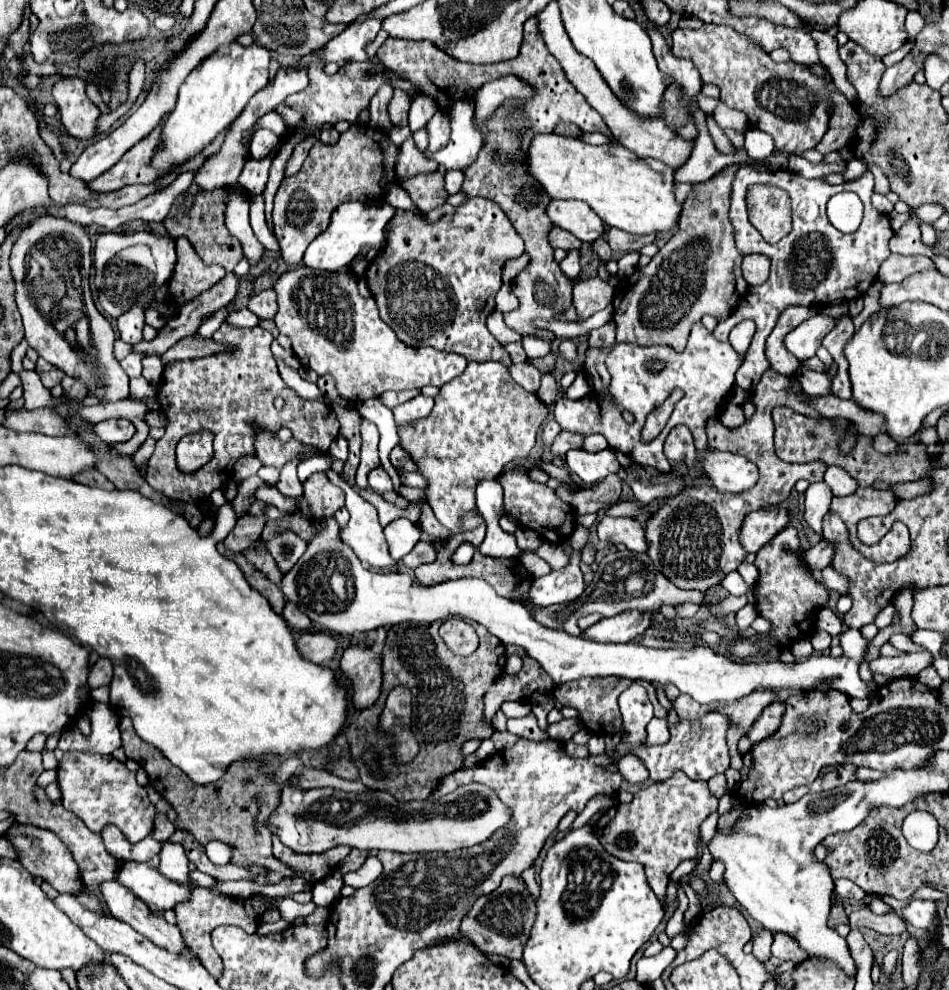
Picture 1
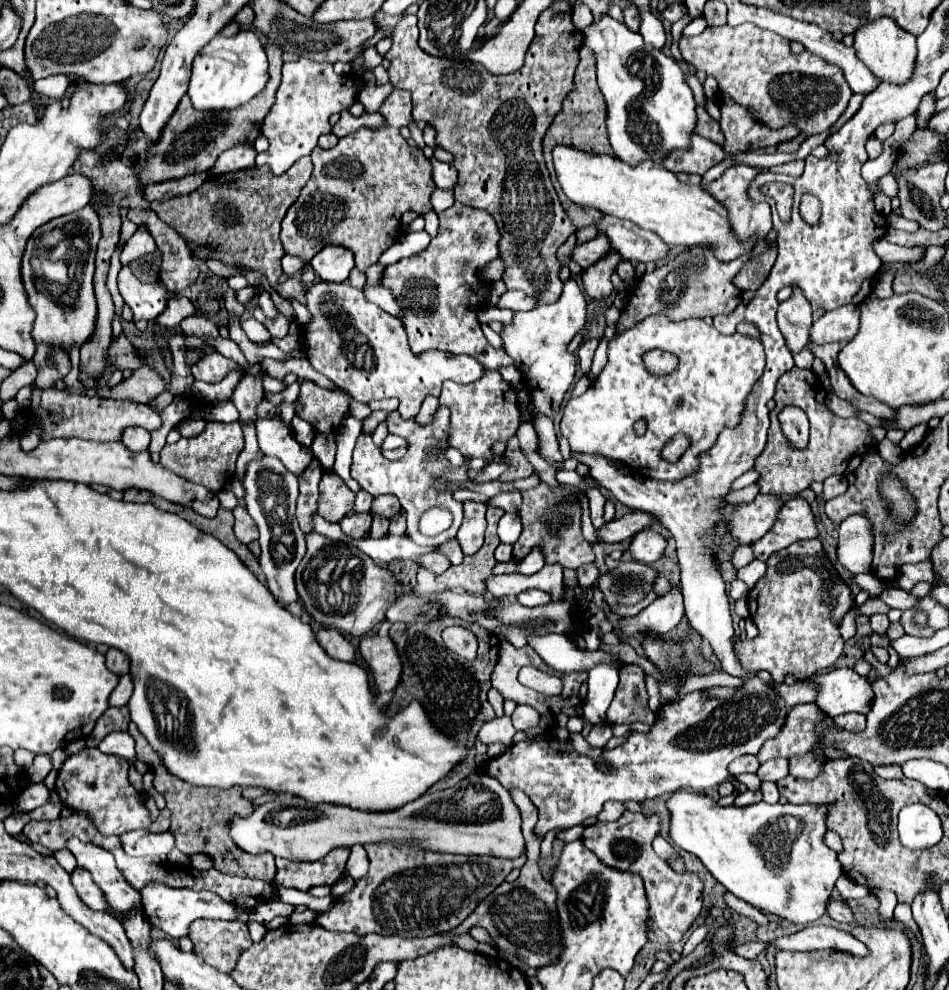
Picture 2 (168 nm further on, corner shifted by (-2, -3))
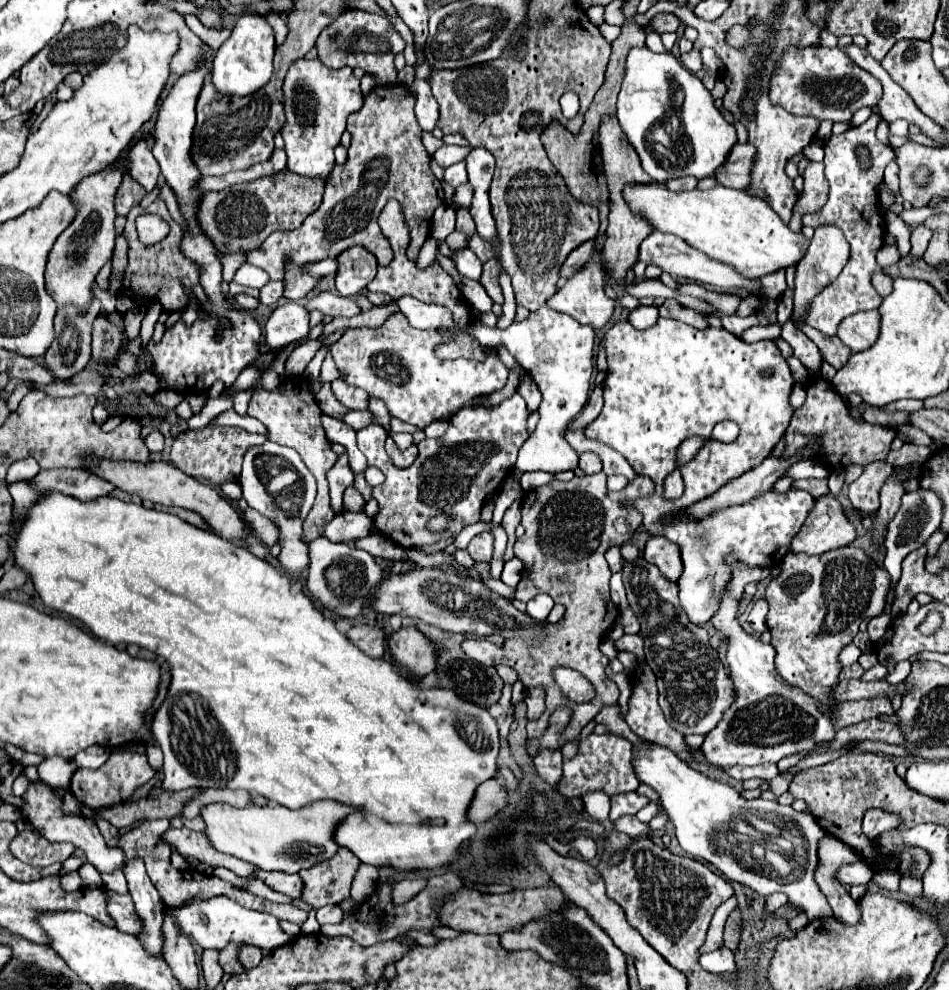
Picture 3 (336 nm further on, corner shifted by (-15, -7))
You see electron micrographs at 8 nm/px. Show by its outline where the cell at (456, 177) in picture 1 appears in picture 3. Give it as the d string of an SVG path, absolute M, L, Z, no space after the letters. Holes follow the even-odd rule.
M464 161L460 163L454 163L450 165L448 169L444 169L444 181L450 185L450 187L460 187L464 183L468 183L468 175L466 175L466 165Z

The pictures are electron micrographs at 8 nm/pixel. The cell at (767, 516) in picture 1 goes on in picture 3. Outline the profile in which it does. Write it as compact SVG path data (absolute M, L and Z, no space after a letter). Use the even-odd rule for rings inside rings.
M822 495L816 499L816 505L812 507L812 513L808 515L806 523L802 525L800 533L792 539L790 543L790 553L808 553L808 555L820 555L820 553L826 553L830 549L838 549L838 547L844 547L848 543L852 543L856 539L856 531L852 527L852 523L848 523L848 519L844 517L842 513L842 507L840 503L832 497L832 495Z

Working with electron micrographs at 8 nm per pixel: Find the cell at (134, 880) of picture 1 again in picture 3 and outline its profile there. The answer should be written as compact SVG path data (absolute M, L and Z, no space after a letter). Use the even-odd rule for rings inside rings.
M218 895L212 899L192 899L180 907L170 907L168 909L170 917L176 921L176 925L202 949L220 949L224 947L228 941L236 941L236 943L248 943L248 945L258 945L264 951L272 951L288 941L292 941L290 935L286 935L280 925L278 919L262 913L262 911L252 911L246 909L242 905L238 905L236 901Z

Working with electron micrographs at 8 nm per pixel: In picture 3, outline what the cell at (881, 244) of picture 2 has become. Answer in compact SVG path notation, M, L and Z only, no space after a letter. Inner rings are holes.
M884 245L876 255L880 267L890 267L896 263L896 245Z

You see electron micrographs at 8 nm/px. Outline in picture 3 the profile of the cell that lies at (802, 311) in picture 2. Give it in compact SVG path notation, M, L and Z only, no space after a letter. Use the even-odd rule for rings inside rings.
M824 225L824 227L818 227L812 241L810 241L810 247L806 251L806 255L800 259L798 263L798 269L796 269L796 289L794 289L794 313L792 313L792 321L804 321L804 315L810 311L810 303L814 301L814 297L826 287L830 285L830 281L834 281L842 267L846 265L848 261L848 255L850 255L850 245L848 241L844 239L844 235L840 233L840 229L832 227L832 225Z

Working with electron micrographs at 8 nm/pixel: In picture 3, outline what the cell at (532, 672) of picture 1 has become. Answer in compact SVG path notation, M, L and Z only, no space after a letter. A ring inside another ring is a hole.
M586 475L574 477L572 481L554 481L550 485L528 491L522 497L522 525L526 533L516 541L514 555L520 557L526 565L526 579L516 587L516 599L530 601L538 593L548 593L554 603L562 603L566 607L564 619L552 625L552 633L548 633L548 641L540 641L540 645L520 645L520 641L504 641L502 647L496 647L486 637L470 637L462 643L462 651L486 667L508 665L518 673L518 681L526 689L544 687L546 691L546 711L538 721L528 721L528 739L542 739L548 729L550 715L560 707L570 707L572 717L560 733L564 739L578 739L582 727L596 717L596 713L618 701L618 687L606 675L606 665L610 663L606 655L600 651L600 641L608 635L610 627L616 621L616 607L610 599L608 579L612 575L604 553L610 545L624 545L632 533L642 525L642 513L624 505L624 501L636 501L640 497L648 497L654 493L654 481L650 477L638 475L628 487L620 493L610 493L606 487L606 475ZM564 665L582 673L596 691L596 697L588 703L572 703L568 701L558 685L552 679L552 667Z

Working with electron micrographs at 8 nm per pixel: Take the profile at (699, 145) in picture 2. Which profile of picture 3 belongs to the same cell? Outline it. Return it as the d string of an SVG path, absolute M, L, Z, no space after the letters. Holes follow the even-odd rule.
M736 143L728 153L726 161L716 171L716 181L724 187L732 189L746 189L748 187L748 169L754 157L752 145Z

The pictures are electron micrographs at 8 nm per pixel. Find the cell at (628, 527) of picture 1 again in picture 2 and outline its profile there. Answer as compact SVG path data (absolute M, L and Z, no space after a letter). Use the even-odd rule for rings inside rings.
M643 529L631 539L631 557L639 563L653 565L663 557L665 547L667 547L667 541L661 533L653 529Z

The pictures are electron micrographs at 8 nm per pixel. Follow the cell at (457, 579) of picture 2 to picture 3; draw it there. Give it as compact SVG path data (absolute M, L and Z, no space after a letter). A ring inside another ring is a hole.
M514 501L514 503L508 507L508 511L506 511L506 515L504 515L504 519L502 519L500 525L502 525L502 529L508 533L508 547L506 547L506 551L504 551L504 561L508 561L510 557L514 557L512 547L514 547L514 541L517 539L514 531L516 531L516 527L520 525L520 501Z

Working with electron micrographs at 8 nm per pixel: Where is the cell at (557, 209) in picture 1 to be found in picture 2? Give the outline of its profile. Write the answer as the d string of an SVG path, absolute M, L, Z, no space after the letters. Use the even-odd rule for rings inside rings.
M605 215L597 223L597 227L601 235L611 239L611 245L615 245L619 255L627 261L649 263L649 261L659 261L669 253L669 245L663 239L659 239L651 231L639 229L631 221Z

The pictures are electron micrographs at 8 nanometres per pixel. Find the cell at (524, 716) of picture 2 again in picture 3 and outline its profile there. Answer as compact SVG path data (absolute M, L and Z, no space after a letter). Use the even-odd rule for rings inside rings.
M530 689L526 695L526 705L528 705L528 721L536 721L544 713L544 691Z

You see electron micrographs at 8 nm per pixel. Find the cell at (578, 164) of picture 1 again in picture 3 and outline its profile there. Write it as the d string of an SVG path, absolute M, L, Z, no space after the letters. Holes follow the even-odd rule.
M658 181L628 183L622 189L622 197L630 211L640 215L652 229L682 237L710 259L732 265L738 273L750 279L798 263L810 245L802 233L790 231L766 201L724 185L716 185L708 191L692 189L674 193L666 183Z

